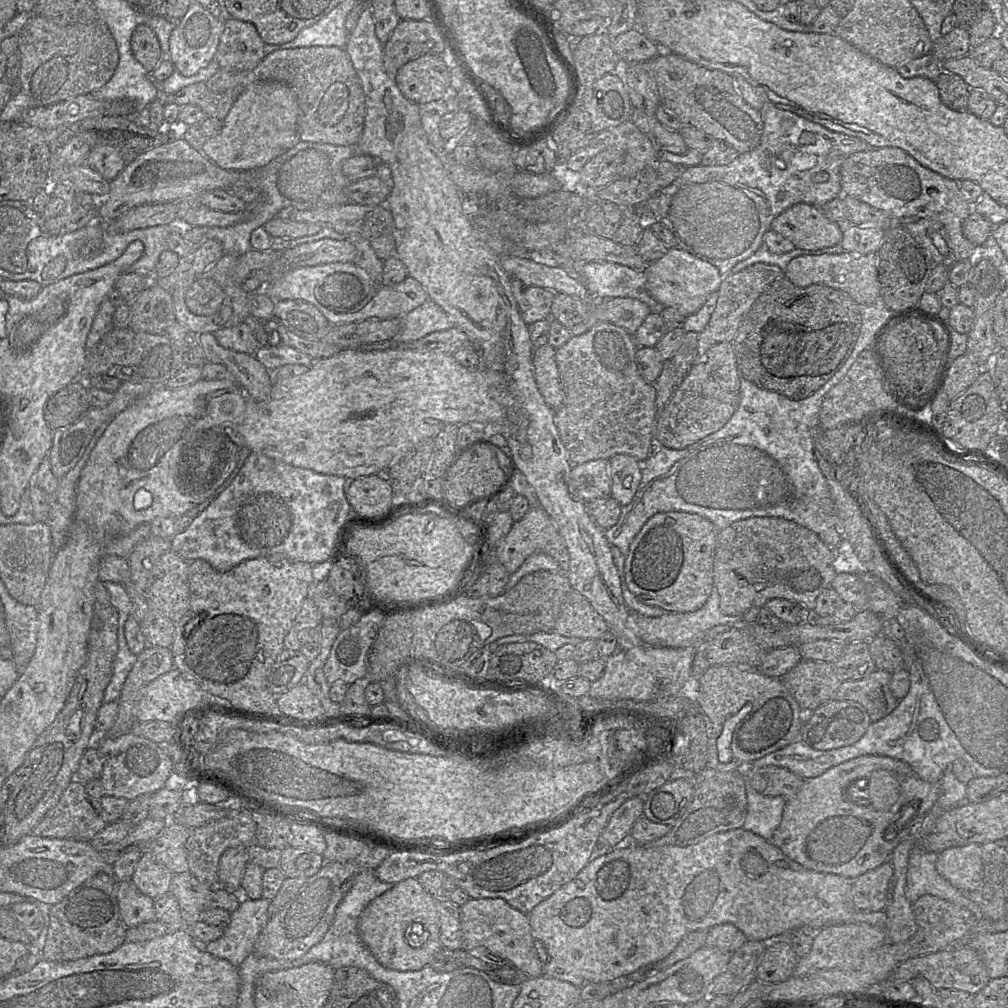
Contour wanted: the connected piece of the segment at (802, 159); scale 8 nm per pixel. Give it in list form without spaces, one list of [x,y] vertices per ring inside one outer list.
[[[767,103],[763,122],[760,144],[753,150],[739,154],[727,165],[685,167],[681,176],[669,186],[633,208],[632,213],[639,215],[645,228],[647,221],[662,223],[676,237],[677,248],[717,267],[723,279],[737,263],[749,258],[762,246],[772,221],[784,210],[797,203],[820,206],[842,196],[840,169],[844,161],[856,152],[874,149],[864,140],[831,131],[794,112]]]

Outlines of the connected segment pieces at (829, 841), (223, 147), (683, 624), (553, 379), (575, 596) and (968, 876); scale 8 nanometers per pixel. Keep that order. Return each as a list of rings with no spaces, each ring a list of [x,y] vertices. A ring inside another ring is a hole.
[[[878,755],[859,756],[828,769],[820,776],[804,779],[803,784],[800,790],[798,791],[798,793],[796,794],[796,796],[786,801],[781,823],[778,826],[778,828],[775,830],[772,836],[771,842],[775,846],[780,848],[782,852],[791,860],[797,862],[798,864],[802,865],[803,867],[809,870],[821,872],[821,873],[836,874],[851,880],[855,880],[856,878],[858,878],[862,874],[865,874],[869,870],[872,870],[882,865],[883,863],[890,861],[890,858],[894,849],[898,846],[898,844],[901,841],[903,841],[908,836],[914,833],[916,828],[919,827],[920,823],[923,821],[924,817],[926,816],[926,813],[934,806],[938,797],[939,797],[939,782],[929,783],[922,780],[906,762],[896,760],[887,756],[878,756]],[[875,770],[888,771],[892,776],[894,776],[897,779],[897,781],[900,784],[900,796],[898,800],[890,807],[889,810],[886,810],[886,811],[875,810],[872,807],[872,805],[869,803],[869,800],[864,799],[863,796],[865,796],[866,793],[859,792],[857,794],[857,792],[860,791],[859,788],[857,788],[856,790],[856,796],[859,795],[859,797],[856,797],[855,795],[853,795],[854,790],[856,788],[855,784],[853,785],[851,792],[848,792],[848,789],[853,782],[855,782],[858,779],[867,778],[868,775],[870,775]]]
[[[278,81],[250,84],[235,100],[221,132],[206,140],[201,153],[227,170],[257,170],[293,148],[299,141],[299,104],[295,91]]]
[[[714,587],[706,603],[696,611],[684,613],[665,613],[658,617],[642,615],[631,611],[628,617],[628,626],[648,646],[657,647],[688,647],[702,648],[703,633],[708,629],[721,625],[744,625],[743,615],[726,615],[720,609],[720,595]]]
[[[546,344],[535,348],[533,352],[536,384],[546,403],[555,411],[564,401],[564,391],[556,363],[556,350]]]
[[[572,590],[565,599],[554,630],[565,637],[598,640],[609,628],[588,599]]]
[[[980,844],[951,847],[938,854],[937,872],[962,892],[982,888],[983,864]]]

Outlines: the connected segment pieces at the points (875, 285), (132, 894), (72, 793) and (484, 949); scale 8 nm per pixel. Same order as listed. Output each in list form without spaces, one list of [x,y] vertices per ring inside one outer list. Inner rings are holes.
[[[844,251],[839,254],[801,255],[793,258],[785,276],[796,286],[805,288],[822,284],[847,293],[859,306],[872,305],[881,295],[878,278],[877,253],[866,255]]]
[[[116,880],[114,896],[121,920],[127,929],[156,919],[154,900],[140,892],[131,880]]]
[[[73,780],[61,795],[58,803],[48,811],[32,830],[32,834],[42,838],[90,842],[107,825],[103,818],[100,801],[91,797],[86,792],[83,782]]]
[[[471,898],[460,912],[462,948],[487,962],[508,961],[528,977],[543,975],[548,954],[532,934],[528,915],[513,908],[502,898]]]

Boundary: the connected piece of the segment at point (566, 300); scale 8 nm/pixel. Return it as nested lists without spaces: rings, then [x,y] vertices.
[[[556,294],[551,307],[551,319],[561,323],[573,336],[586,333],[598,322],[614,324],[635,335],[651,313],[647,304],[634,298],[594,299],[594,302],[582,302],[566,294]]]

